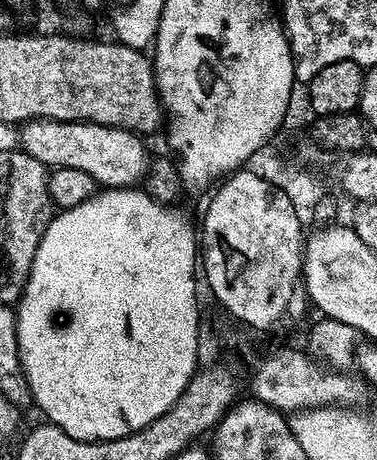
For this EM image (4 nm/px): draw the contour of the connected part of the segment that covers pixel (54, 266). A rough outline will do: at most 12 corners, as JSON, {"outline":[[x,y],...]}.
{"outline":[[142,187],[52,216],[34,407],[120,440],[199,368],[197,228]]}

